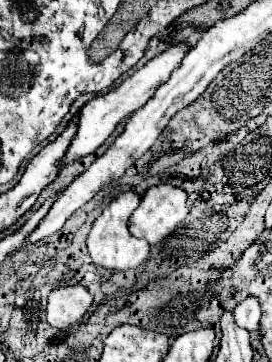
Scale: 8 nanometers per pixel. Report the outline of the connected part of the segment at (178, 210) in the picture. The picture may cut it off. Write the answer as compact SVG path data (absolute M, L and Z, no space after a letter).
M161 183L145 191L141 205L129 217L129 231L155 245L177 229L187 213L187 193L175 185Z

